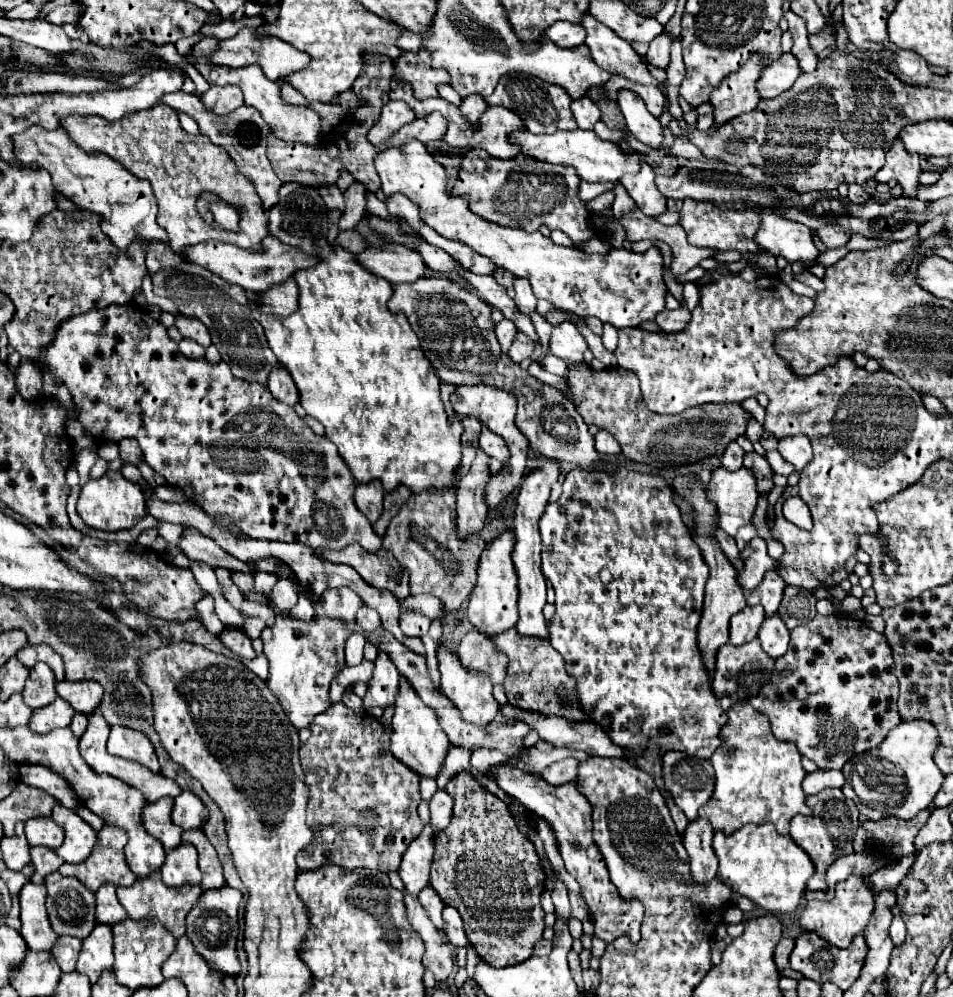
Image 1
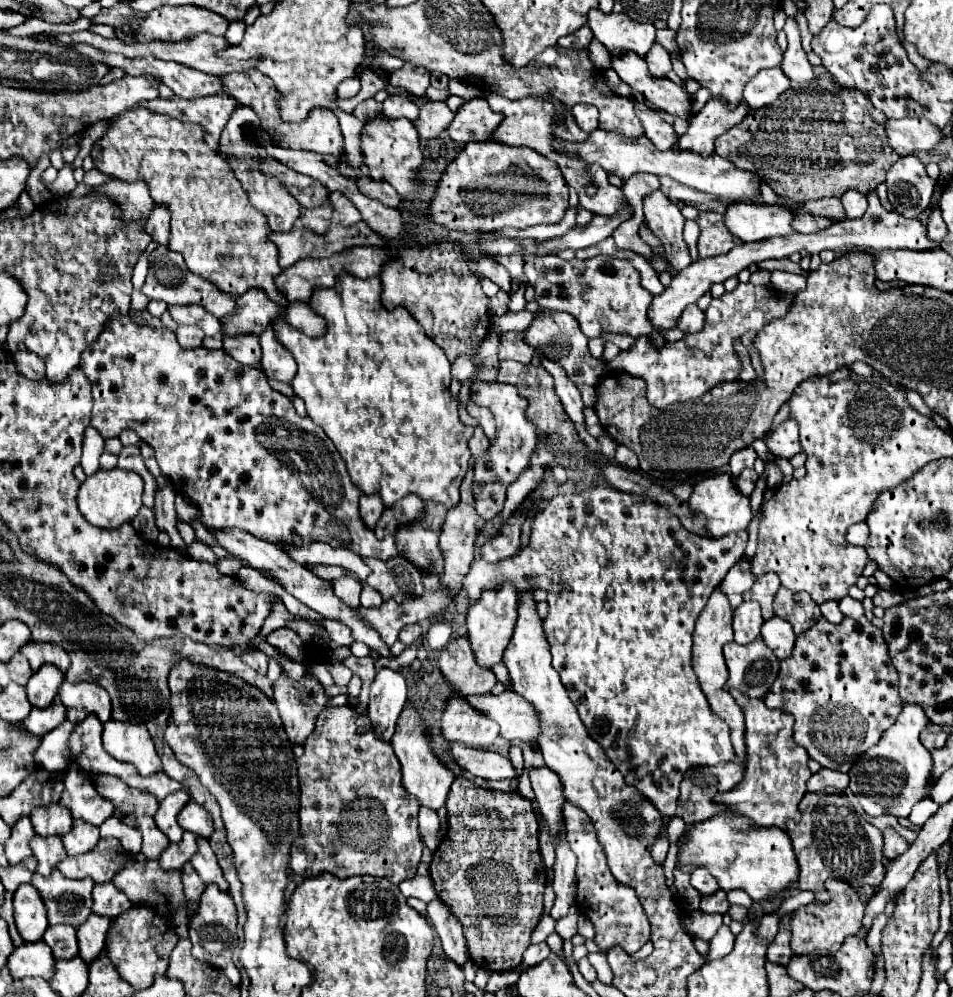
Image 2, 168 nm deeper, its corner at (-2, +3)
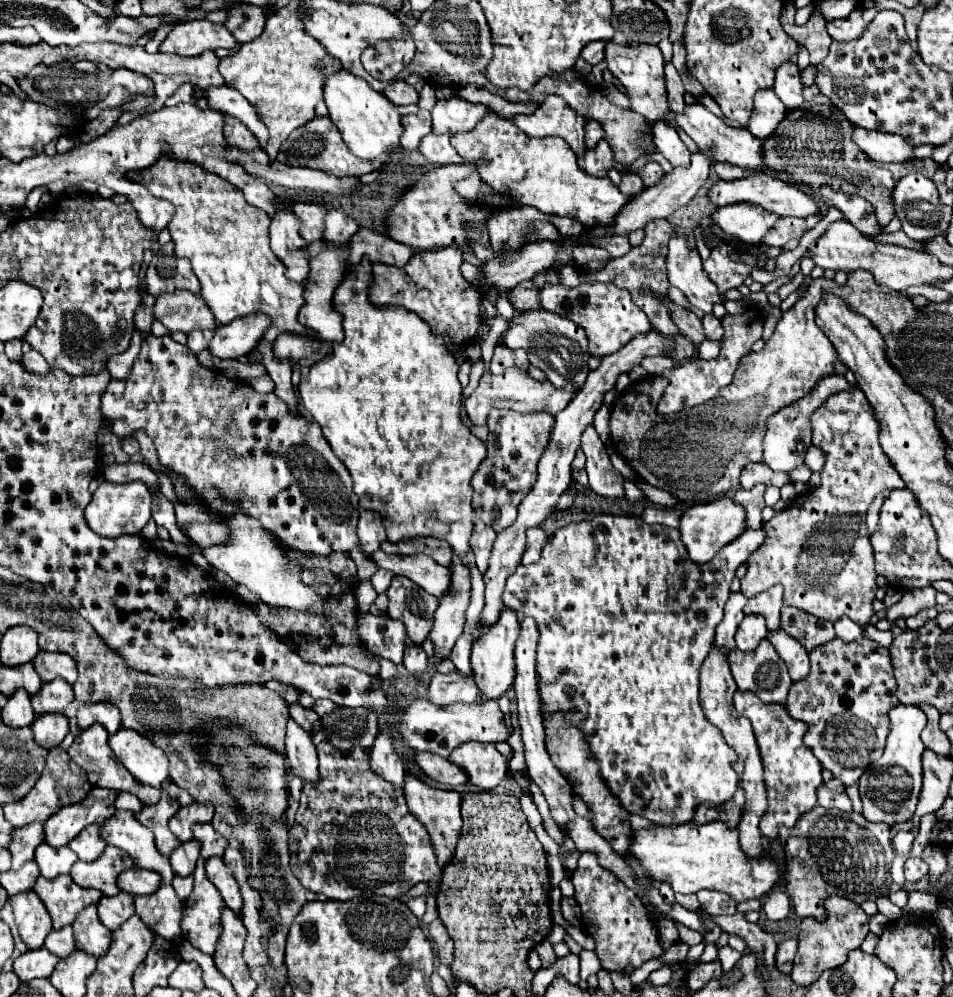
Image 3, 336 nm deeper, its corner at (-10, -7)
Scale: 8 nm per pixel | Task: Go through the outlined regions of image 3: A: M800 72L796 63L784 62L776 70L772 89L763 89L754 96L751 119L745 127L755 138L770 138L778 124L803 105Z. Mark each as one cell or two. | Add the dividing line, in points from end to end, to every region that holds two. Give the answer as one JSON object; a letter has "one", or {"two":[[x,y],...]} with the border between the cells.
{"A":{"two":[[772,89],[775,96],[789,112]]}}

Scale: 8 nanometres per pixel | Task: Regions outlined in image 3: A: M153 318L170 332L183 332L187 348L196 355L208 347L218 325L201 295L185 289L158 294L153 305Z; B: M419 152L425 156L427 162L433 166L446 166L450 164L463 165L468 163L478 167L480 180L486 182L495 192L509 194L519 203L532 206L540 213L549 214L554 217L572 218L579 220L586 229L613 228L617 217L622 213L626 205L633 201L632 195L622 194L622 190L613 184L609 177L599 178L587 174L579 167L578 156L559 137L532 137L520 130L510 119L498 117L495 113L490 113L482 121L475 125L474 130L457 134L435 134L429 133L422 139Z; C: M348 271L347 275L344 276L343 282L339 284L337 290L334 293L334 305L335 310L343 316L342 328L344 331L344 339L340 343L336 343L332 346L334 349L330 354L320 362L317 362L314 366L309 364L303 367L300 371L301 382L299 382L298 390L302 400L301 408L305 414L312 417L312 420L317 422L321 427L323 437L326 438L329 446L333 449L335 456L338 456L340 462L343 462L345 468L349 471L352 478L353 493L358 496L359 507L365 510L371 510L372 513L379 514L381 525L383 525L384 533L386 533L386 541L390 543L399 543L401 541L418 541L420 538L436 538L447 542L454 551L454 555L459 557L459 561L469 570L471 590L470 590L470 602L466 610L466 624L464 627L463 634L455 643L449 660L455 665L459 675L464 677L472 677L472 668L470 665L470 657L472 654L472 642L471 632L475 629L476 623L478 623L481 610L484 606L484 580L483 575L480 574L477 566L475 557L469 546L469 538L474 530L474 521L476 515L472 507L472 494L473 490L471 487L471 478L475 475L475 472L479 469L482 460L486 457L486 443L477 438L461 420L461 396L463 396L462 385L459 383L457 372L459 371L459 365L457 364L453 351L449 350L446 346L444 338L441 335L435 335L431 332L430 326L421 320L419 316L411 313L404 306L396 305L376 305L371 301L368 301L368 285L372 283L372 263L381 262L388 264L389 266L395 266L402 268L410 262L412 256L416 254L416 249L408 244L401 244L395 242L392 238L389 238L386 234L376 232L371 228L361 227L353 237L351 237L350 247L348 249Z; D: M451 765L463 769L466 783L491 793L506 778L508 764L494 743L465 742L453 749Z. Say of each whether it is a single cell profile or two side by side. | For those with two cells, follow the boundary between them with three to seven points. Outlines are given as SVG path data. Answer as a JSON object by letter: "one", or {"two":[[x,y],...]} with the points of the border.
{"A":{"two":[[213,331],[209,328],[193,329],[186,335]]},"B":{"two":[[451,135],[449,142],[464,162]]},"C":{"two":[[371,263],[365,256],[357,264],[348,265]]},"D":"one"}

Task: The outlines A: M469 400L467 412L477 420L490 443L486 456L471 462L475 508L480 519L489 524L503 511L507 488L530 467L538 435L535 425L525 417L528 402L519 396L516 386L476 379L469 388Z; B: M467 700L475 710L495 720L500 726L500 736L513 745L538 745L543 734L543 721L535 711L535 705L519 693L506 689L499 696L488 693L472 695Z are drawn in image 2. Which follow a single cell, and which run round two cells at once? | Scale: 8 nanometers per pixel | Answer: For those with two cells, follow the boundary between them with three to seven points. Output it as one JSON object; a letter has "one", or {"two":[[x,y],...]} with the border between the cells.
{"A":{"two":[[470,402],[486,407],[492,414],[495,423],[495,436],[491,443]]},"B":"one"}

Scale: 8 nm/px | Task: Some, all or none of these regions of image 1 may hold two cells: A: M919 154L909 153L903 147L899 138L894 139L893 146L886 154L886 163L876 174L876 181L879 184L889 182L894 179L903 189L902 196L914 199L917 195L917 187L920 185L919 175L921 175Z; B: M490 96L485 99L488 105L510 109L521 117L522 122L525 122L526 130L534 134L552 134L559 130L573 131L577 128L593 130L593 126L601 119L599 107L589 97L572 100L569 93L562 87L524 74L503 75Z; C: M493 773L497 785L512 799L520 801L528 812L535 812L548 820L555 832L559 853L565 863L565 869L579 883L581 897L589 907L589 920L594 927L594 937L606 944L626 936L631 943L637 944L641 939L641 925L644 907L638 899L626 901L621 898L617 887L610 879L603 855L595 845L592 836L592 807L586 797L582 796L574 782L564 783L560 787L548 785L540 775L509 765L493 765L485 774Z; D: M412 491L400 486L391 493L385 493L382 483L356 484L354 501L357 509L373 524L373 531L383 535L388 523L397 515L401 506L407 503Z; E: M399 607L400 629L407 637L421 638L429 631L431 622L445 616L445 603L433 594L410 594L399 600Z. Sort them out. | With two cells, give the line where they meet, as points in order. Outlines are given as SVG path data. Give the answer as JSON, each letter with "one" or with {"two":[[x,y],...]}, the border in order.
{"A":"one","B":{"two":[[572,100],[569,107],[578,127]]},"C":"one","D":{"two":[[385,493],[382,511],[373,525]]},"E":{"two":[[401,613],[413,610],[420,612],[431,621]]}}

